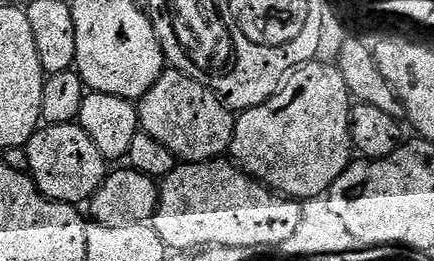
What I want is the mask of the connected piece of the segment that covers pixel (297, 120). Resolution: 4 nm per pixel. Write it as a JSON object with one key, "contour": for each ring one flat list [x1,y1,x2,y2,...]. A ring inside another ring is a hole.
{"contour":[[315,59,301,69,294,70,286,78,277,95,260,107,239,112,234,122,234,138,228,153,233,164,244,173,270,186,275,193,291,199,318,197,334,186,334,181,352,163,350,143,350,110,352,98,340,75,337,64,330,65,323,59]]}

